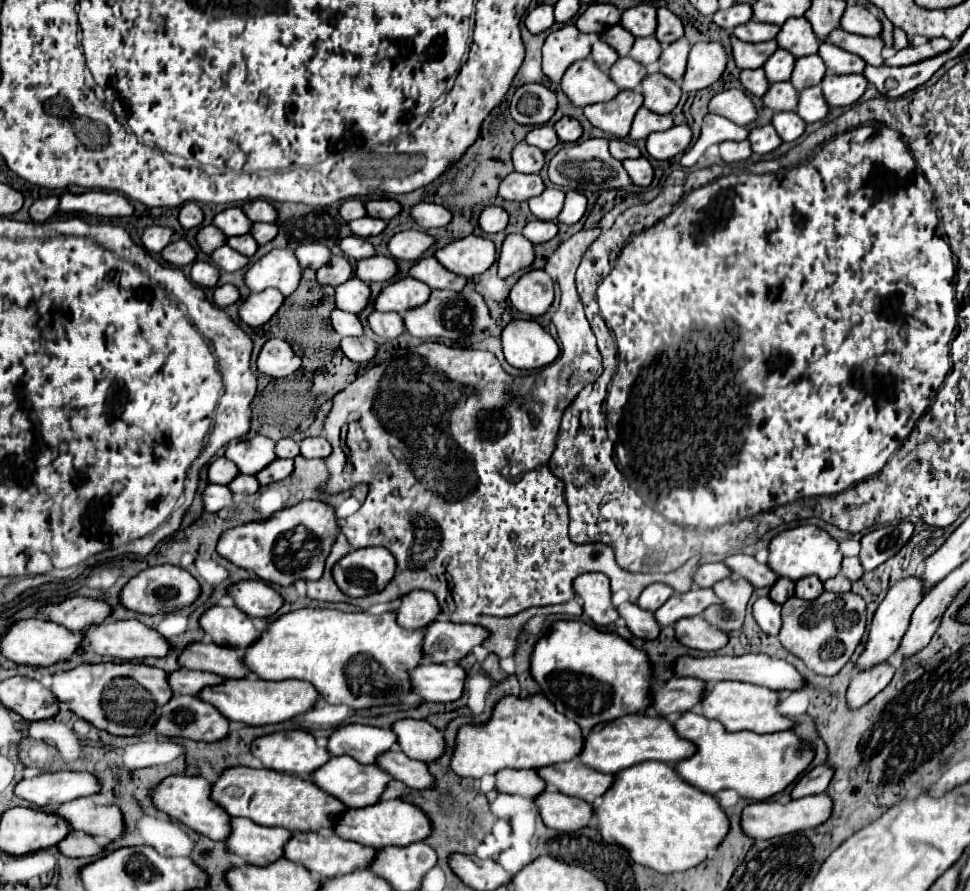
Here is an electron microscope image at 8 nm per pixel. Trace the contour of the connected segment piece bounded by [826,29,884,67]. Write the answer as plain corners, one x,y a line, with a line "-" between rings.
834,29
834,33
830,33
830,37
826,39
832,45
838,45
850,53
856,53
858,57
862,57
868,65
882,65
882,49
884,49
884,41
880,37
870,39
870,37
860,37
860,35
852,35
846,33
844,29

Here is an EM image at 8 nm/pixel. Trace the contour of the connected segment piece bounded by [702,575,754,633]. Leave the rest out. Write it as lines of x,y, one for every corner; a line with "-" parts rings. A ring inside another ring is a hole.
732,575
724,581
718,581
712,589
724,601
724,605
708,607
702,617
726,633
738,631
744,623
746,605
754,593
754,587
750,585
750,581

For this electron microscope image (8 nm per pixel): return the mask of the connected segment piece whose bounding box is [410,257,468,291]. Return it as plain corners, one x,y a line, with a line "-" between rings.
422,257
420,261
414,263
410,269
410,277
426,283
432,289
452,289
452,291
462,291
468,283
466,277
456,275
442,267
436,257

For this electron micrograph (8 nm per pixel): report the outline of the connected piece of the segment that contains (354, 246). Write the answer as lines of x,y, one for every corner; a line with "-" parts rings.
352,235
352,237
342,239
340,247
342,247
342,251
344,251
350,259
354,259
354,261
360,261
360,259
366,259
366,257
376,255
374,247
372,247
366,239
362,239
362,237
358,237
358,235

